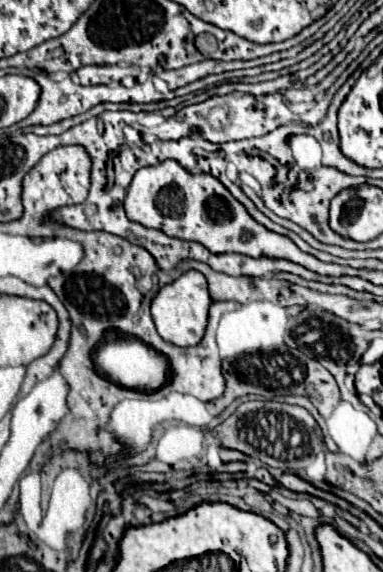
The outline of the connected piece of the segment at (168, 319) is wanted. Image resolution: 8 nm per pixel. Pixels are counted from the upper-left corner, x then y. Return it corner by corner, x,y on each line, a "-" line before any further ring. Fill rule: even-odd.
189,271
175,279
171,285
165,285
159,295
151,303
151,315
157,327
157,333
177,345
177,347
193,347
203,341
205,327
207,327
207,311
211,305
211,297
207,291
207,281
201,273

